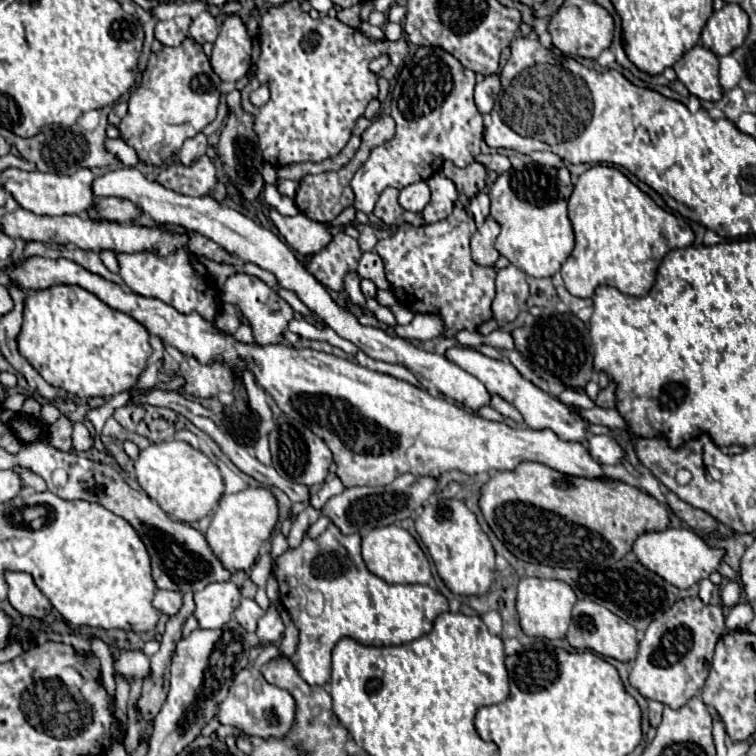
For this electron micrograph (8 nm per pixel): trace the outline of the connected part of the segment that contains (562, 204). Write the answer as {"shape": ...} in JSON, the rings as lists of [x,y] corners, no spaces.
{"shape":[[[534,162],[522,164],[520,168],[512,168],[498,176],[498,180],[494,182],[494,186],[488,192],[490,202],[492,202],[490,214],[502,226],[502,230],[496,238],[496,250],[504,258],[508,258],[512,266],[520,268],[522,272],[526,272],[528,276],[534,276],[534,278],[546,278],[546,276],[560,272],[560,266],[574,250],[574,232],[572,232],[568,212],[566,212],[566,204],[572,194],[572,188],[574,186],[572,186],[572,180],[570,180],[570,174],[566,168],[562,168],[562,172],[560,172],[558,168],[544,168]]]}

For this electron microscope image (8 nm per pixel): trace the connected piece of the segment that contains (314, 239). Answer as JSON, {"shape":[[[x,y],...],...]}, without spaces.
{"shape":[[[270,210],[270,218],[276,224],[278,232],[284,236],[284,240],[288,242],[288,246],[292,250],[296,250],[298,254],[320,252],[320,248],[324,248],[328,244],[328,240],[332,240],[328,222],[326,224],[312,222],[302,214],[288,218],[288,216],[280,216],[278,212],[272,212],[272,210]]]}

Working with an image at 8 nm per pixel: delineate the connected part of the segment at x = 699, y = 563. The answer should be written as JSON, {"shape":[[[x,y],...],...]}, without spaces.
{"shape":[[[666,528],[666,530],[658,530],[658,532],[640,534],[632,546],[632,554],[636,556],[636,560],[642,566],[646,566],[650,572],[656,572],[658,576],[662,576],[666,582],[674,584],[676,588],[690,588],[692,584],[696,584],[696,582],[708,578],[712,572],[716,572],[724,552],[710,548],[692,530]]]}

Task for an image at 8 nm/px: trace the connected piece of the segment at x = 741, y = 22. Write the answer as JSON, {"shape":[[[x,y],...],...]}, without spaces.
{"shape":[[[724,4],[724,8],[714,12],[710,16],[710,20],[706,22],[706,26],[702,30],[702,42],[716,56],[724,56],[724,54],[730,54],[734,48],[738,48],[744,42],[746,34],[748,34],[748,16],[746,16],[746,12],[738,4]]]}

